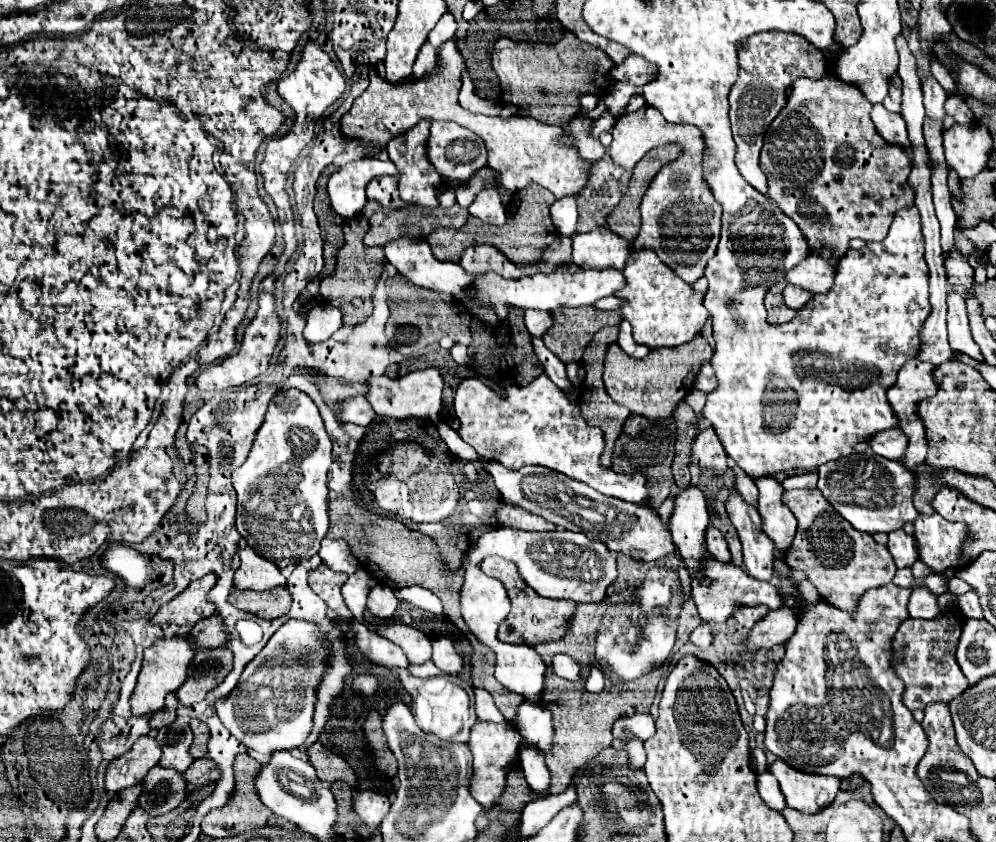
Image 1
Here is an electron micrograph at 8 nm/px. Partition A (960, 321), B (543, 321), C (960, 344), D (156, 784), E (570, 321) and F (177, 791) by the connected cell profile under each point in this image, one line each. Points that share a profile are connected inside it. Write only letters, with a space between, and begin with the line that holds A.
A C
B
D F
E

